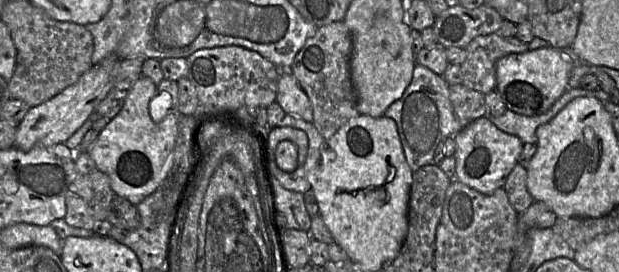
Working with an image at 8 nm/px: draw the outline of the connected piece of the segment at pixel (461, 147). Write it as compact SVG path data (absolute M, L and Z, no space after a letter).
M486 116L471 122L457 133L454 139L456 144L454 179L486 195L492 194L498 188L504 188L506 179L518 163L524 146L520 138L501 131Z

